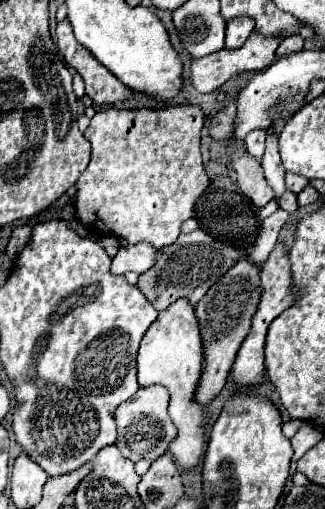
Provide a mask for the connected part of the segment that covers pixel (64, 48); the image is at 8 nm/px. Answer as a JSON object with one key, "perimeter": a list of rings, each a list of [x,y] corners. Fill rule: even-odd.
{"perimeter":[[[69,19],[57,23],[57,45],[63,53],[65,63],[85,79],[87,95],[97,105],[113,105],[115,101],[125,101],[133,95],[133,91],[119,83],[115,75],[91,55],[91,51],[83,49],[81,43],[77,43]]]}

